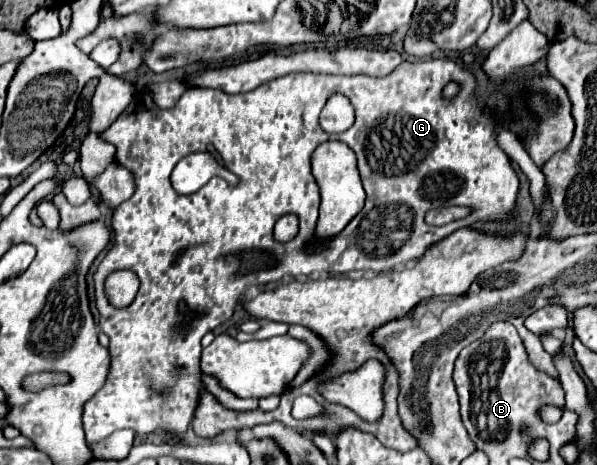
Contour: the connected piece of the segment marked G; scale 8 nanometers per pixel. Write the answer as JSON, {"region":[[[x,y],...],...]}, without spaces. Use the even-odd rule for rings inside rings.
{"region":[[[425,60],[425,62],[403,62],[399,68],[395,68],[391,74],[383,76],[383,78],[373,78],[373,76],[329,76],[329,74],[313,74],[313,72],[297,72],[297,74],[287,74],[287,76],[281,76],[277,80],[271,80],[263,86],[259,86],[257,90],[253,92],[247,92],[247,94],[235,94],[235,96],[229,96],[221,90],[203,90],[203,88],[187,88],[183,92],[183,96],[179,98],[179,102],[173,106],[173,108],[159,108],[153,100],[153,96],[149,92],[137,92],[131,100],[131,104],[125,108],[125,112],[121,112],[121,116],[107,128],[99,134],[101,140],[109,142],[109,144],[115,144],[117,148],[117,154],[115,154],[115,162],[123,168],[127,168],[133,178],[135,178],[135,192],[133,196],[123,204],[119,206],[115,212],[113,212],[113,218],[111,218],[111,228],[113,228],[113,242],[111,242],[111,248],[107,250],[105,258],[101,260],[101,264],[97,266],[97,272],[93,274],[93,284],[95,284],[95,302],[97,302],[97,310],[99,310],[99,328],[103,334],[109,336],[109,356],[111,356],[111,366],[109,366],[109,376],[103,384],[103,388],[91,398],[85,402],[85,408],[83,408],[83,430],[85,430],[85,438],[87,442],[97,442],[97,440],[103,440],[107,438],[111,432],[115,430],[121,430],[121,428],[131,428],[135,432],[155,432],[155,430],[165,430],[169,434],[183,434],[185,430],[189,428],[191,424],[191,418],[193,418],[193,410],[195,410],[195,404],[197,404],[197,398],[199,398],[199,388],[201,388],[201,368],[200,359],[202,353],[201,340],[207,332],[211,332],[213,328],[217,328],[221,322],[229,320],[233,316],[233,308],[235,308],[235,302],[237,298],[253,284],[269,284],[269,282],[277,282],[281,280],[285,274],[291,274],[291,276],[301,276],[301,274],[311,274],[311,272],[335,272],[335,274],[345,274],[349,270],[375,270],[375,272],[381,272],[381,270],[391,270],[395,268],[397,264],[405,264],[405,262],[411,262],[411,260],[417,260],[423,256],[423,252],[433,244],[433,242],[439,242],[443,240],[445,236],[449,236],[451,232],[459,230],[459,228],[465,228],[465,226],[471,226],[473,222],[497,222],[497,220],[505,220],[509,218],[509,214],[515,210],[515,200],[517,200],[517,192],[519,192],[519,180],[517,180],[517,174],[513,172],[511,164],[509,164],[509,158],[507,154],[497,146],[495,142],[495,124],[497,126],[507,127],[499,117],[502,113],[502,101],[510,101],[512,97],[506,93],[494,92],[492,95],[476,97],[473,96],[473,90],[475,90],[475,78],[473,74],[463,68],[463,66],[457,66],[453,60]],[[449,82],[455,82],[459,84],[459,92],[457,96],[453,98],[445,98],[443,96],[443,88],[449,84]],[[333,94],[343,94],[347,96],[351,102],[353,102],[353,108],[355,108],[355,124],[341,132],[341,134],[327,134],[321,130],[319,126],[319,112],[321,108],[325,106],[325,102],[333,96]],[[327,140],[339,140],[339,142],[345,142],[357,156],[357,168],[359,168],[359,174],[361,174],[361,180],[363,180],[363,186],[365,186],[365,192],[367,192],[367,202],[361,210],[361,214],[357,214],[349,224],[347,228],[327,240],[325,244],[321,244],[319,248],[311,250],[309,252],[309,236],[313,232],[313,224],[317,220],[317,206],[319,206],[319,188],[315,184],[315,180],[311,178],[311,152],[327,142]],[[209,146],[221,156],[221,160],[225,162],[225,168],[231,170],[233,174],[239,176],[239,186],[231,188],[231,186],[218,176],[214,176],[203,186],[200,190],[197,190],[194,194],[189,196],[181,196],[173,190],[171,182],[169,182],[169,176],[171,176],[171,170],[175,168],[175,164],[188,154],[194,152],[207,152]],[[433,206],[471,206],[473,208],[473,216],[467,216],[463,220],[457,220],[457,222],[451,222],[451,224],[445,224],[445,226],[429,226],[425,224],[423,216],[429,208]],[[285,214],[297,214],[299,216],[299,234],[293,242],[289,244],[277,244],[273,240],[273,226],[275,222],[285,216]],[[117,268],[129,268],[133,270],[139,280],[141,280],[141,286],[139,286],[139,292],[137,292],[137,298],[135,302],[125,308],[125,310],[117,310],[113,306],[107,304],[107,298],[103,294],[103,280],[107,274],[111,274],[113,270]]]}

